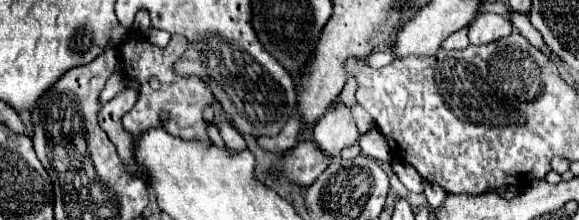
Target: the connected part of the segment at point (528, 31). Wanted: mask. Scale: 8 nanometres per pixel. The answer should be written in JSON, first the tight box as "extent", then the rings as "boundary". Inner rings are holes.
{"extent":[512,16,550,56],"boundary":[[[512,16],[512,24],[514,24],[514,28],[516,28],[524,38],[528,38],[534,46],[542,48],[542,52],[546,52],[546,54],[550,56],[550,50],[546,48],[546,44],[544,44],[544,40],[540,38],[538,30],[534,30],[534,26],[530,24],[528,16]]]}

